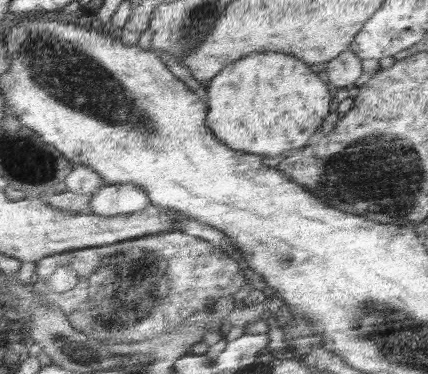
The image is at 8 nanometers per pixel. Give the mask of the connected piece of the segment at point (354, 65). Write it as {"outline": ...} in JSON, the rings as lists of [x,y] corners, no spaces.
{"outline":[[[347,49],[327,62],[323,71],[324,79],[337,88],[354,86],[354,82],[361,76],[362,59],[355,56],[351,49]]]}

